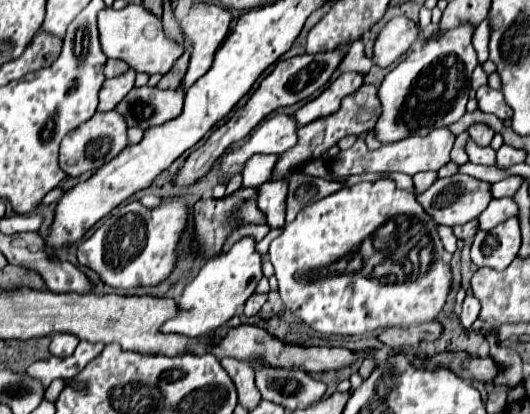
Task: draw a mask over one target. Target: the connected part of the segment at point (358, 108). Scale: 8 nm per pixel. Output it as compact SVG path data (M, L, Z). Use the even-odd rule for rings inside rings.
M361 85L361 105L355 101L355 95L349 95L341 101L341 107L337 113L333 113L331 117L323 117L323 119L317 119L313 121L311 125L305 125L305 127L299 127L297 131L297 145L289 151L285 151L279 159L279 163L275 165L275 171L273 171L273 179L283 179L287 173L293 173L295 169L303 167L303 163L311 161L311 159L319 159L321 153L325 153L329 147L337 145L339 139L347 137L347 135L361 135L361 133L369 133L373 129L373 125L377 123L377 117L381 115L381 103L377 101L377 87L373 85Z

